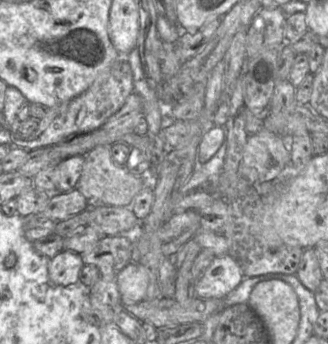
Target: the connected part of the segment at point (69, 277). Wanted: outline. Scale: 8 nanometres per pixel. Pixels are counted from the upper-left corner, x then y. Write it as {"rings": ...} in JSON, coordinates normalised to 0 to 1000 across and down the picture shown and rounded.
{"rings":[[[189,727],[146,756],[146,805],[159,826],[210,831],[241,820],[256,765],[244,738]]]}

